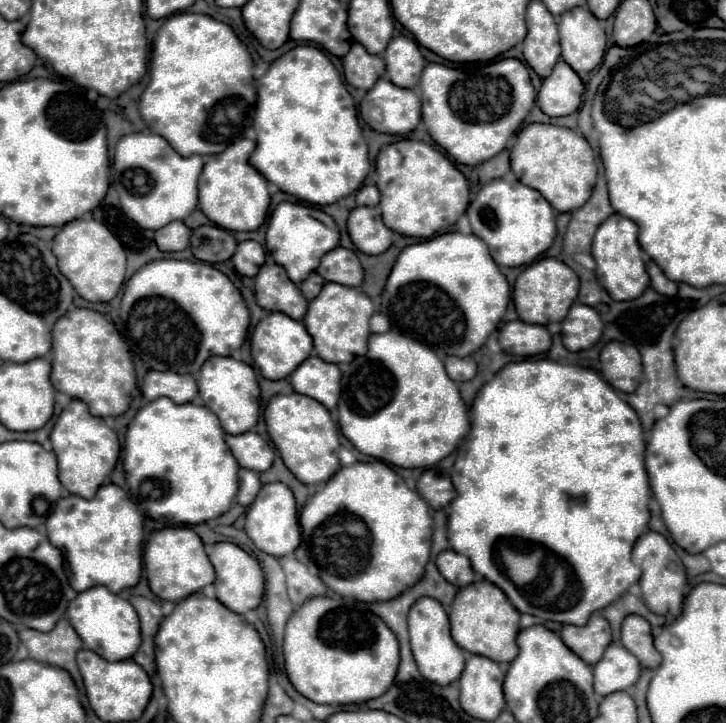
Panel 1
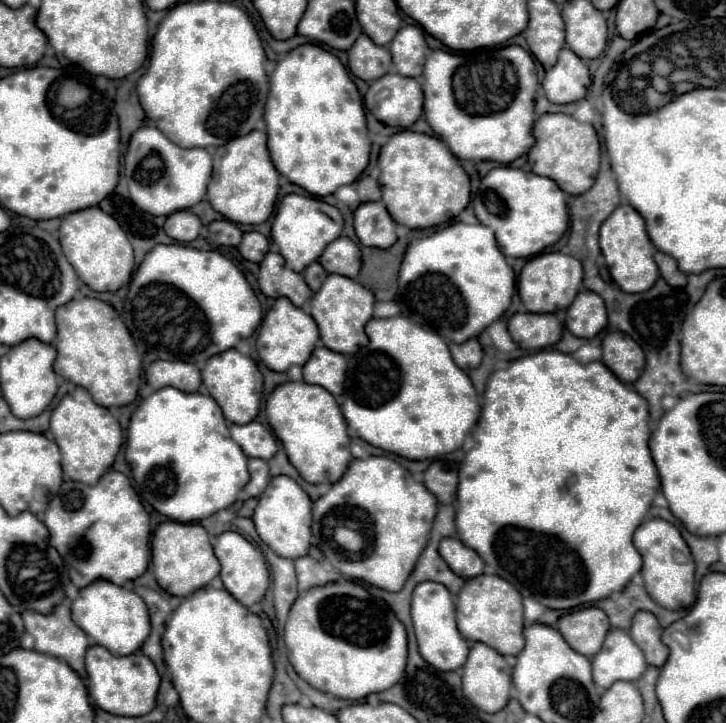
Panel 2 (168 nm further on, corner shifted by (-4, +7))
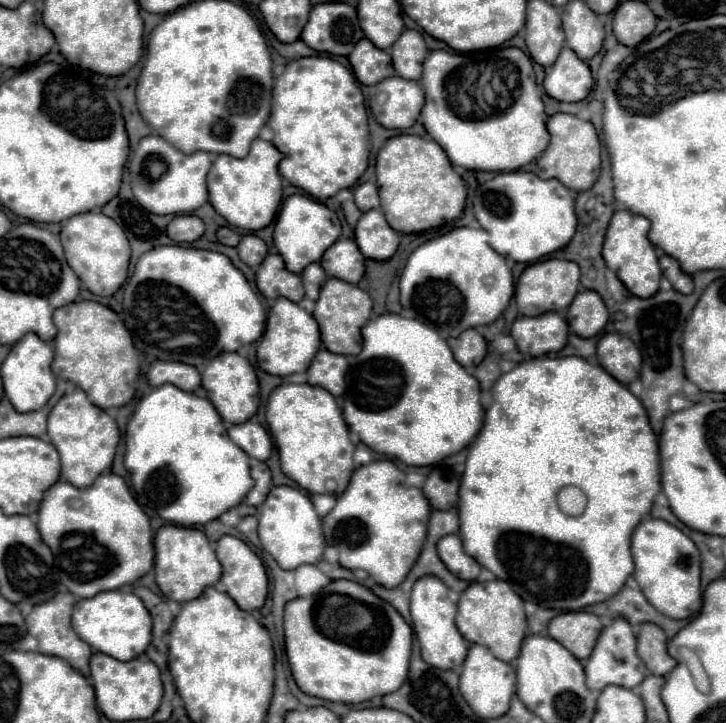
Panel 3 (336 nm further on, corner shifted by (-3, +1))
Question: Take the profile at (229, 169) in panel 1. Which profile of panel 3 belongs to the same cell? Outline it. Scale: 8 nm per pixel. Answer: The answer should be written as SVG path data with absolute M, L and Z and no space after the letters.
M255 138L245 158L231 158L227 154L217 156L207 174L209 202L213 204L215 212L221 214L231 226L243 230L255 232L269 226L281 204L281 176L277 170L281 158L283 154L271 142L261 138Z

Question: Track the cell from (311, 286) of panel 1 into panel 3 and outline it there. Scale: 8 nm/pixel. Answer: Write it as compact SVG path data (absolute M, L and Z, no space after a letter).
M315 262L315 264L307 266L307 270L303 270L301 278L303 278L303 286L305 286L305 296L309 300L317 300L319 298L319 290L321 290L325 278L327 278L323 268Z

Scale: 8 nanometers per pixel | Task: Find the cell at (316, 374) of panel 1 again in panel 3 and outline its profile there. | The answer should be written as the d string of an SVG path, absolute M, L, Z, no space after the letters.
M323 348L307 370L307 382L313 386L323 386L333 396L341 396L345 392L345 370L347 358L343 354L331 354Z

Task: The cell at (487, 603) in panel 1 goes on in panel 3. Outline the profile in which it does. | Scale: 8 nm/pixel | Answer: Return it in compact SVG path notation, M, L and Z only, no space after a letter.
M473 582L467 590L461 592L461 600L457 606L457 628L465 636L465 640L487 646L495 654L495 658L503 662L511 662L517 658L521 642L527 636L527 616L523 610L523 600L511 590L509 582Z

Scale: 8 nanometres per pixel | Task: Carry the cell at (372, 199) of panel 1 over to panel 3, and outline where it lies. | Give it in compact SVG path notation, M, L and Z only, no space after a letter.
M365 182L361 186L355 188L355 204L361 212L367 212L367 210L373 210L373 208L379 208L379 196L377 196L377 184L371 184L371 182Z

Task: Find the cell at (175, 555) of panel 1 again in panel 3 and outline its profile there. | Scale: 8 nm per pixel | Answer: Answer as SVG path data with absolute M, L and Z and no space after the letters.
M167 524L155 534L155 576L161 592L167 598L175 602L187 602L197 598L203 588L213 586L221 578L221 564L211 542L201 530Z

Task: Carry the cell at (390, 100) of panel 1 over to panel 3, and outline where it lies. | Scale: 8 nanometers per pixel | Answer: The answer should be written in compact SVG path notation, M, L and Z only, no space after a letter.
M391 76L375 86L369 108L381 126L405 130L415 124L423 102L425 94L417 82Z

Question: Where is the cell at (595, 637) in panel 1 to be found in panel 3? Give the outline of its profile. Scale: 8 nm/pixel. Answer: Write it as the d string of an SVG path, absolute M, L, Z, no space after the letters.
M563 612L549 622L549 636L565 646L575 658L587 660L595 648L595 638L603 628L601 620L589 612Z

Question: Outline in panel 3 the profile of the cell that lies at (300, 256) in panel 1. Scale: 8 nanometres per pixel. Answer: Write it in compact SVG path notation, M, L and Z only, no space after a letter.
M293 194L281 206L279 218L275 222L273 240L275 240L279 254L285 260L287 270L301 274L307 264L319 262L323 252L339 238L339 234L341 234L341 224L333 210L329 210L327 206L307 198L303 194Z

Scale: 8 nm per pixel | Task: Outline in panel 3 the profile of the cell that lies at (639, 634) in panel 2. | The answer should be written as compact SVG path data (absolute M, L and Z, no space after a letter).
M641 624L637 638L639 638L637 642L639 656L643 658L651 674L665 676L677 666L677 660L673 660L667 652L667 636L659 626Z

